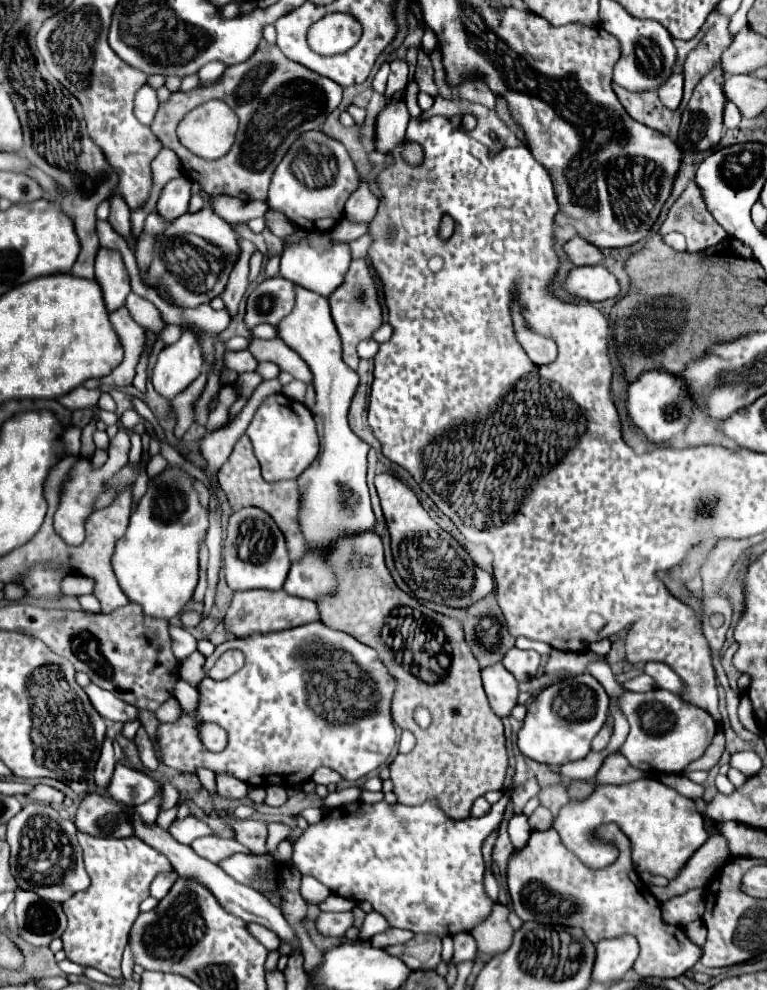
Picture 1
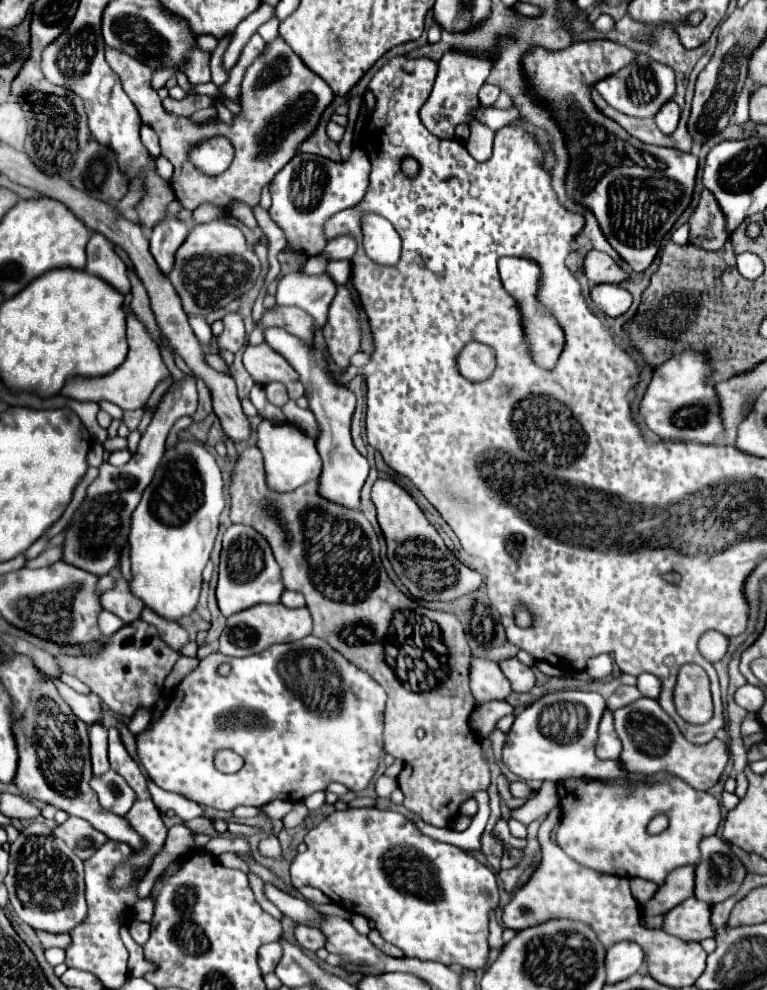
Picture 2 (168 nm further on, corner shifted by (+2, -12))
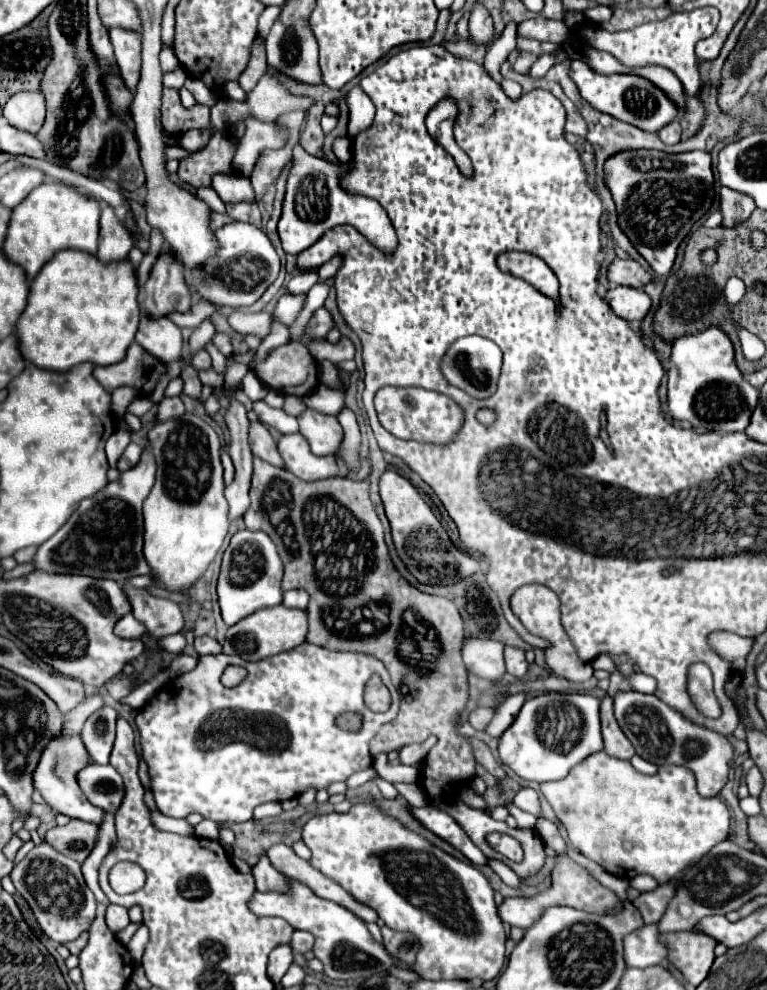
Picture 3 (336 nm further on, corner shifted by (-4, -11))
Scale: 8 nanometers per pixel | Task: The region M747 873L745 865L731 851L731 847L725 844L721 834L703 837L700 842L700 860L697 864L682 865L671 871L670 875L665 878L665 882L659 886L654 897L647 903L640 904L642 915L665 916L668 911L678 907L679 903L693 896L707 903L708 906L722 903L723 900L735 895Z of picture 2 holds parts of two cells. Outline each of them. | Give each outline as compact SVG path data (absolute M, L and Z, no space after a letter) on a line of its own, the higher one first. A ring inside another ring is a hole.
M716 833L703 837L700 842L700 860L697 862L695 870L694 897L707 903L708 906L722 903L723 900L735 895L747 873L745 865L731 851L731 847L725 844L721 834Z
M696 864L682 865L671 871L659 890L647 903L640 904L643 916L665 916L668 911L689 900L695 891Z

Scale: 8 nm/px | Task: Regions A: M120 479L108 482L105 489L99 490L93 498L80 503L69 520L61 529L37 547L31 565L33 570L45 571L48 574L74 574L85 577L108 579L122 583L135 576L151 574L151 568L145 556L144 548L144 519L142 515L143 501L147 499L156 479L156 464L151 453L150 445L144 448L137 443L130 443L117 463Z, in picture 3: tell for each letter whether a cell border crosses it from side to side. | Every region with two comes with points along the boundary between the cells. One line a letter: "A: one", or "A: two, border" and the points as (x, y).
A: two, border (143, 448), (139, 461), (132, 467), (120, 472)

